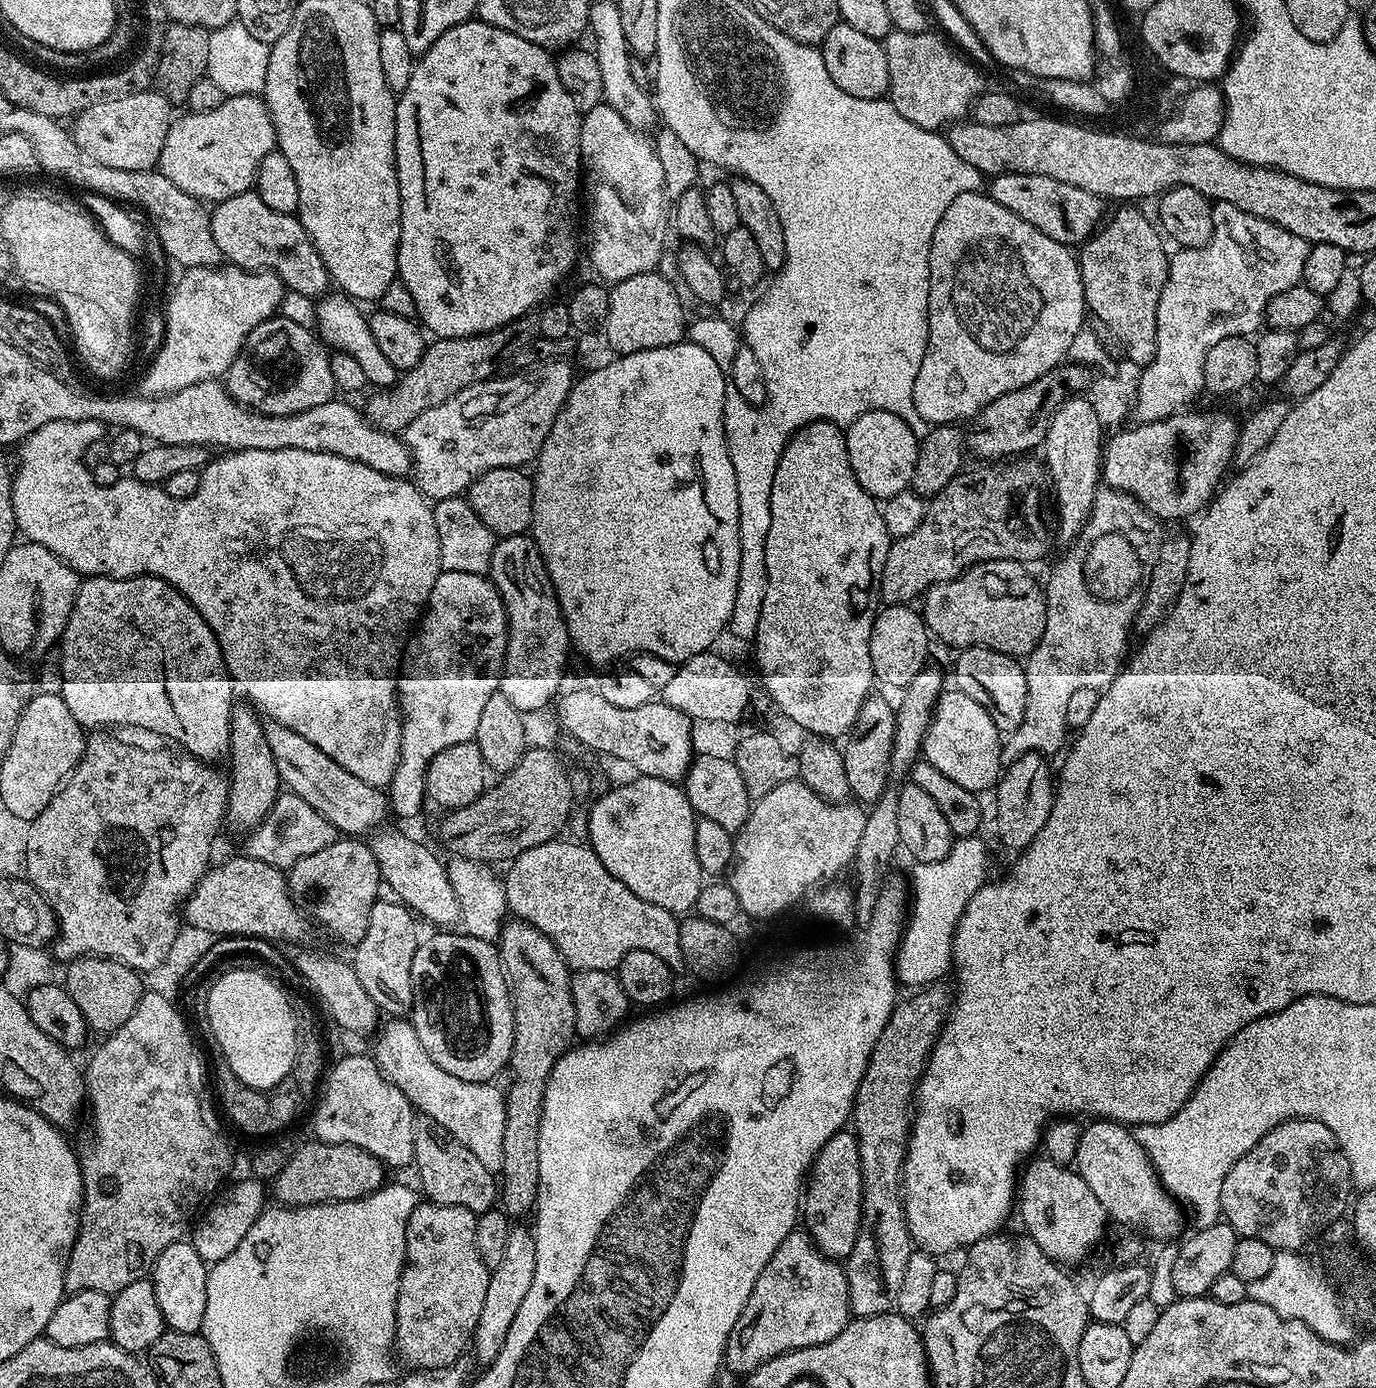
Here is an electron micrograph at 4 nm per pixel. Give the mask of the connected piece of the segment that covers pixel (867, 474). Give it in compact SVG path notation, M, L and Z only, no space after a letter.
M870 410L862 414L853 424L847 425L846 454L854 470L854 478L877 501L883 502L910 488L914 478L914 466L918 462L920 440L910 426L898 414L886 410Z

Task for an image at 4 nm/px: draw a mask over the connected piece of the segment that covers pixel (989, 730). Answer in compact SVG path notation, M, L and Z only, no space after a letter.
M945 690L941 692L940 700L932 711L932 721L924 735L922 756L930 762L930 766L942 770L946 778L958 782L958 786L966 786L966 790L984 794L987 788L988 791L995 789L1002 775L1002 733L994 726L990 714L986 714L986 710L974 702L974 698L959 690Z

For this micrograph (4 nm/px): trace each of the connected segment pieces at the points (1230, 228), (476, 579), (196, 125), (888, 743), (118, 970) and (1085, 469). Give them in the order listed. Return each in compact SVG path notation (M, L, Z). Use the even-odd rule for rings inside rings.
M1230 202L1212 204L1214 230L1210 242L1201 248L1180 248L1177 256L1168 262L1168 277L1158 298L1158 338L1154 358L1143 365L1140 385L1136 395L1135 419L1140 422L1165 420L1187 409L1199 392L1205 391L1204 367L1210 346L1222 342L1222 338L1247 336L1261 331L1266 320L1268 304L1276 296L1290 290L1304 278L1306 254L1309 243L1269 220L1246 214Z
M441 571L439 578L434 582L434 590L430 590L430 598L418 621L418 627L409 635L402 653L400 661L400 674L398 677L398 703L402 713L400 729L402 738L400 739L400 764L396 768L396 777L391 780L386 789L386 795L391 811L400 816L416 816L426 805L426 770L430 762L442 750L450 750L450 746L458 746L458 742L466 742L475 737L478 730L478 721L482 719L482 710L486 706L486 701L498 691L500 687L500 678L504 671L504 655L508 645L508 619L502 598L498 590L492 585L491 579L487 575L462 574L461 572Z
M259 95L229 96L222 106L218 106L218 110L210 110L207 114L188 112L181 120L180 117L173 119L172 129L166 134L166 142L162 146L158 171L170 178L178 190L184 190L195 200L219 202L249 191L255 185L262 158L275 151L276 128L272 125L272 116L263 99Z
M869 695L862 710L858 710L856 724L846 740L848 745L843 745L842 748L848 791L864 806L875 805L876 801L882 798L882 794L890 786L888 776L890 777L892 769L896 709L891 703L888 705L882 697L876 695Z
M78 956L67 968L68 973L62 977L64 989L68 991L70 998L74 998L78 1010L82 1010L82 1018L91 1031L93 1028L96 1032L104 1032L103 1034L116 1032L126 1022L126 1018L134 1014L138 1002L144 997L146 985L140 981L143 980L141 973L117 960L108 960L105 956Z
M1072 394L1058 406L1058 410L1052 416L1042 445L1042 453L1044 452L1042 460L1046 465L1047 475L1050 477L1051 491L1054 493L1054 516L1058 521L1058 536L1059 539L1061 536L1065 542L1075 540L1084 529L1084 523L1088 521L1088 516L1092 513L1092 503L1102 484L1102 436L1100 440L1100 432L1102 432L1102 426L1098 422L1098 414L1094 414L1091 399L1084 394Z

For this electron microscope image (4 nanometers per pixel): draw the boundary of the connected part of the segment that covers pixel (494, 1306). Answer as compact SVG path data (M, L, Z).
M512 1227L510 1238L506 1242L506 1254L502 1262L498 1262L498 1266L491 1269L486 1298L482 1301L482 1314L478 1314L478 1326L470 1341L470 1352L476 1355L480 1366L493 1364L498 1358L498 1350L502 1350L503 1344L506 1343L506 1334L510 1334L510 1326L530 1290L530 1282L534 1282L535 1261L536 1238L533 1229Z

